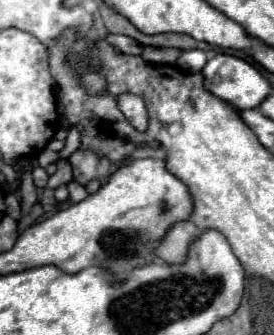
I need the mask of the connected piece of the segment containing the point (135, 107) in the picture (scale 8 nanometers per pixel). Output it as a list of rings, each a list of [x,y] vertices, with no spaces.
[[[121,93],[117,95],[117,105],[121,109],[121,113],[129,119],[129,123],[137,129],[137,131],[145,131],[147,127],[147,109],[141,97],[133,95],[133,93]]]

